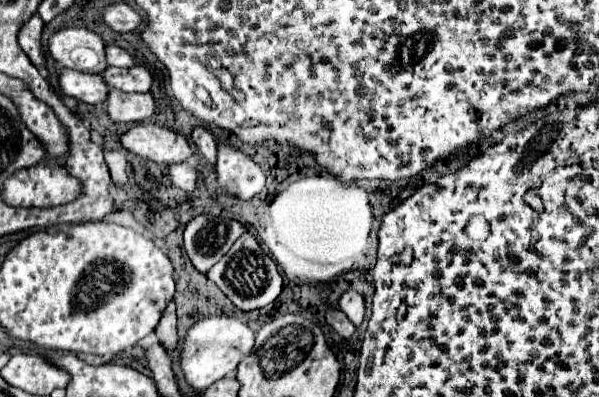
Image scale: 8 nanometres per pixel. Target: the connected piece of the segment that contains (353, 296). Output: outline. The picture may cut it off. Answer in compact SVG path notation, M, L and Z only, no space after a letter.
M352 288L346 290L340 298L340 308L342 308L342 312L346 312L346 316L350 318L350 322L354 326L360 326L366 306L364 306L364 296L358 290L352 290Z

